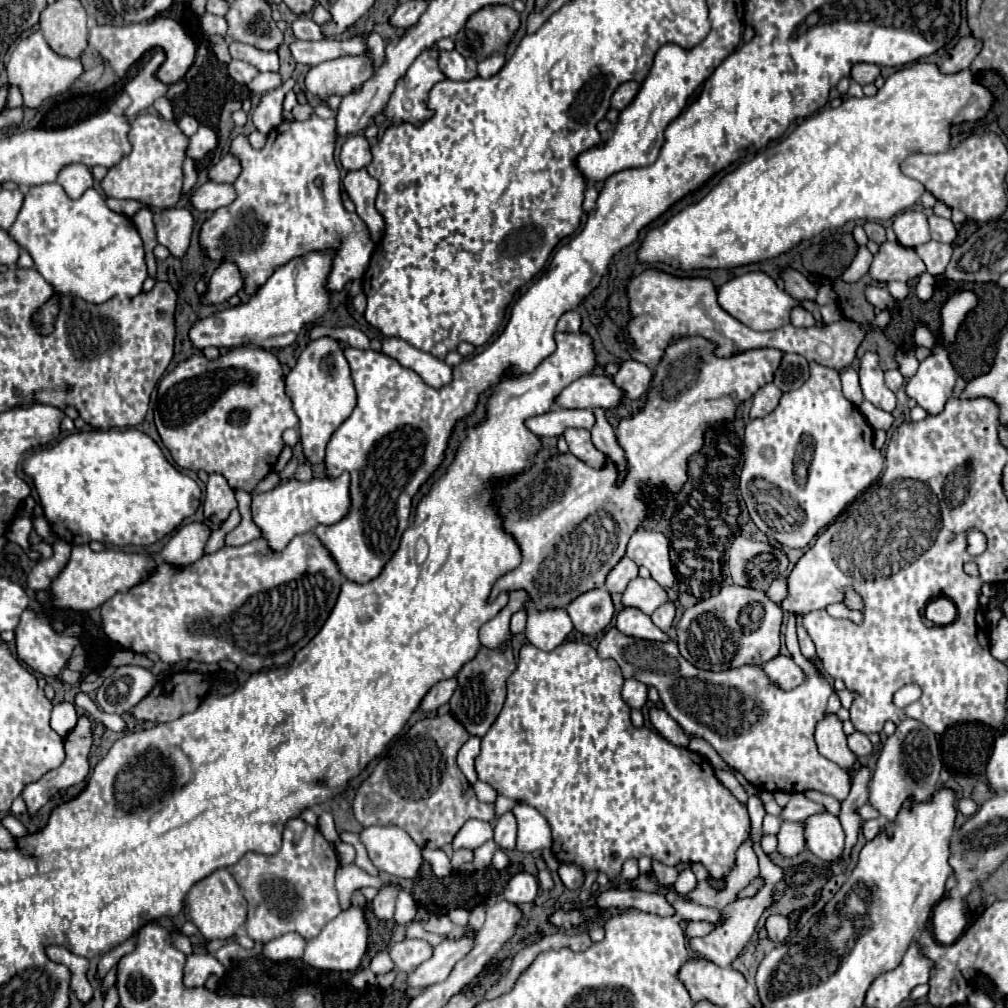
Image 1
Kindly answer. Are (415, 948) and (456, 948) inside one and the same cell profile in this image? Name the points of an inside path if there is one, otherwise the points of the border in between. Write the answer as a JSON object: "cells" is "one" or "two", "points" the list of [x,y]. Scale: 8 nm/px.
{"cells":"two","points":[[404,976],[406,974],[411,974],[412,970],[417,969],[417,967],[419,967],[421,963],[428,961],[432,957],[434,946]]}

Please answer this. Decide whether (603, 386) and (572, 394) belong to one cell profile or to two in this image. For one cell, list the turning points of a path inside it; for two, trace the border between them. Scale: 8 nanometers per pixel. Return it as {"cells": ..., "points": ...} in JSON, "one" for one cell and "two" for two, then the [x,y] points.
{"cells":"one","points":[[589,385]]}

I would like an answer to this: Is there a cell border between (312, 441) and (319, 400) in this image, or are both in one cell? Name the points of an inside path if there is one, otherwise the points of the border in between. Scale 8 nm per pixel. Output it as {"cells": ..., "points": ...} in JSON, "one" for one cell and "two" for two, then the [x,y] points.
{"cells":"one","points":[[316,418]]}

